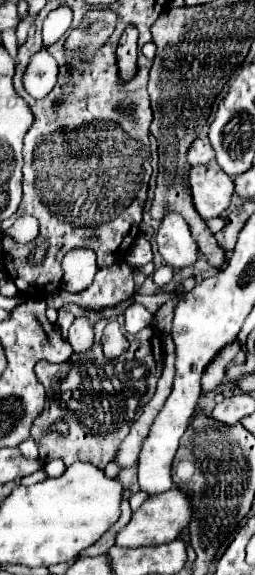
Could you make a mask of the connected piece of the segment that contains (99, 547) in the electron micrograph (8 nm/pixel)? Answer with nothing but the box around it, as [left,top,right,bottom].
[80,496,132,557]

